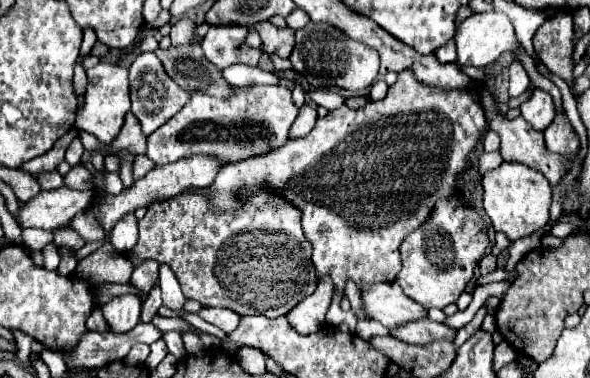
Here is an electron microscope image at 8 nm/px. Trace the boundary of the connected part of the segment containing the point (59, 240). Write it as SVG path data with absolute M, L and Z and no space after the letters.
M70 227L59 228L53 233L54 244L56 246L67 246L79 250L85 245L85 241Z

